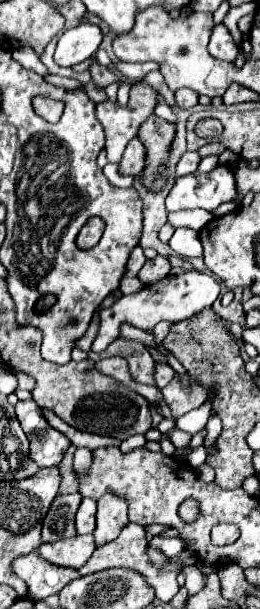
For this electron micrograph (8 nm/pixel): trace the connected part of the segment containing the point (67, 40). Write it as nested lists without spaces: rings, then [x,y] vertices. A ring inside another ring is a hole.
[[[81,22],[79,26],[65,30],[57,42],[55,62],[59,66],[75,66],[95,54],[103,40],[103,32],[97,24]]]

